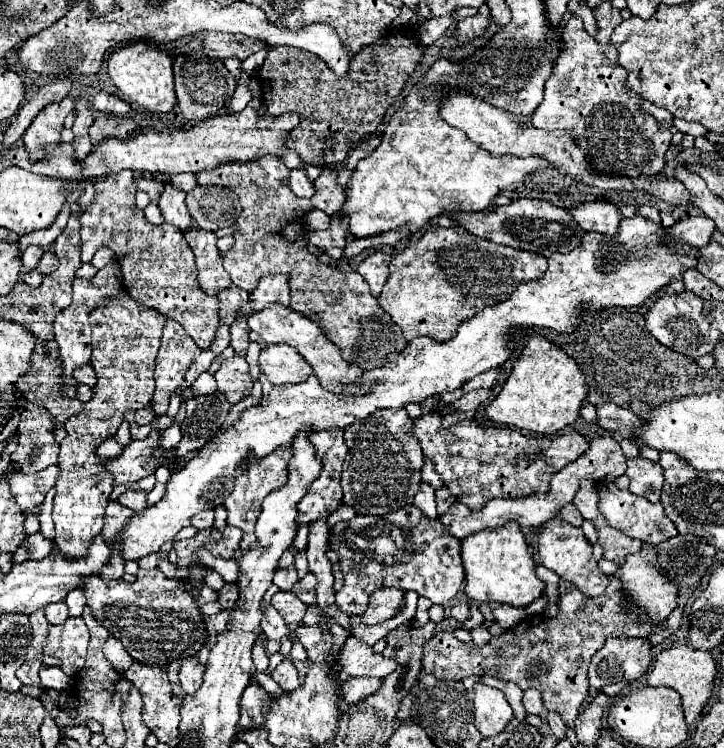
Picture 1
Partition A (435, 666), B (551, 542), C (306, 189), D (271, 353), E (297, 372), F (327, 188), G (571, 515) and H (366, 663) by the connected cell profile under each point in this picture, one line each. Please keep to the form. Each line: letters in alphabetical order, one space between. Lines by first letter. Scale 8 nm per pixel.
A
B
C
D E
F
G
H

